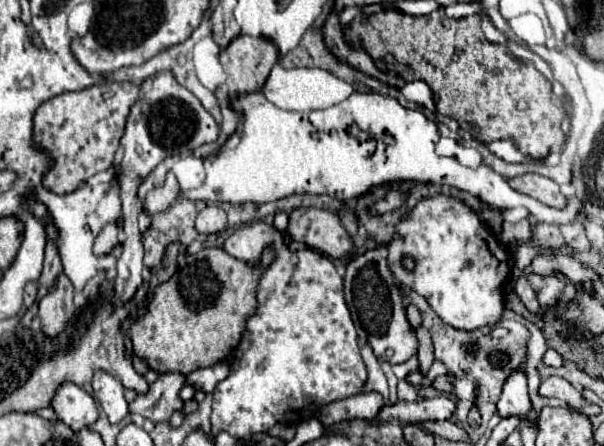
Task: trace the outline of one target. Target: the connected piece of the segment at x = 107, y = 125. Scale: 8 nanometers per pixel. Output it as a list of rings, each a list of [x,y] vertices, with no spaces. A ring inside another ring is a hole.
[[[114,81],[112,85],[92,85],[90,89],[62,93],[42,103],[34,113],[34,145],[44,153],[50,153],[54,169],[46,173],[46,189],[58,195],[72,193],[78,185],[84,185],[92,175],[106,171],[118,151],[120,137],[130,107],[138,99],[140,85],[130,81]]]

